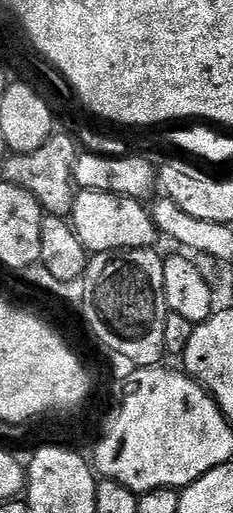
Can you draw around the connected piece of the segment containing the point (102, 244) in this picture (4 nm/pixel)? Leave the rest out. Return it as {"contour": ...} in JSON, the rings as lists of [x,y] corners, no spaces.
{"contour":[[[77,192],[70,220],[78,239],[82,239],[92,255],[112,253],[116,249],[150,249],[157,244],[158,234],[151,212],[133,197],[120,197],[116,193]]]}

